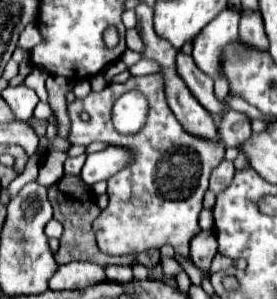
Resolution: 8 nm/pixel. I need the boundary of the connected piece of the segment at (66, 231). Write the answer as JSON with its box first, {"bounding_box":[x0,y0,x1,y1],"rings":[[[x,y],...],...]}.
{"bounding_box":[49,174,159,268],"rings":[[[63,174],[61,182],[49,186],[49,202],[53,206],[53,218],[57,218],[63,224],[63,236],[59,240],[61,244],[59,244],[59,250],[55,254],[57,264],[67,264],[67,262],[73,262],[73,260],[87,260],[87,262],[95,262],[99,266],[109,266],[109,264],[133,266],[133,264],[139,262],[139,264],[145,264],[147,268],[153,268],[155,264],[159,264],[159,252],[157,250],[151,250],[151,252],[145,252],[145,254],[139,254],[139,256],[107,256],[97,248],[91,222],[99,216],[101,208],[95,202],[95,194],[81,184],[79,176]]]}

